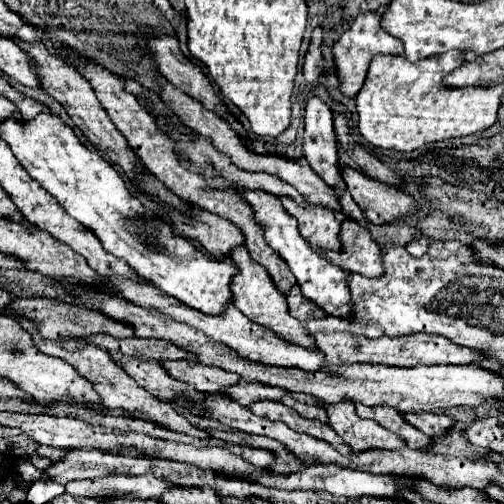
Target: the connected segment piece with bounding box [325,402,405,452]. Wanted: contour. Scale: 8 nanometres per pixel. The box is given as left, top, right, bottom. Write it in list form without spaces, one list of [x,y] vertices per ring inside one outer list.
[[[351,402],[341,404],[329,404],[327,408],[329,424],[331,428],[343,438],[345,444],[351,446],[353,452],[363,450],[395,450],[405,446],[405,440],[401,436],[395,436],[393,432],[385,430],[373,420],[363,420],[355,414],[355,406]]]

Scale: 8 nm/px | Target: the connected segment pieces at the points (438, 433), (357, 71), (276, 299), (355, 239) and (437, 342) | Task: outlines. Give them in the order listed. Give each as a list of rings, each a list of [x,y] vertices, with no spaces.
[[[423,412],[423,414],[405,414],[407,422],[411,426],[415,426],[417,430],[421,430],[423,434],[431,436],[431,438],[441,438],[447,434],[447,430],[453,428],[455,418],[445,416],[445,414],[431,414],[431,412]]]
[[[365,12],[365,14],[359,14],[353,22],[353,26],[333,44],[333,60],[335,60],[335,72],[337,72],[337,78],[341,80],[341,86],[339,90],[345,94],[345,96],[355,96],[361,86],[363,86],[363,80],[365,80],[365,74],[367,74],[367,68],[373,60],[373,56],[377,54],[393,54],[393,56],[401,56],[403,54],[403,44],[393,38],[391,34],[385,34],[383,28],[381,28],[381,16],[377,12]]]
[[[245,246],[235,248],[233,252],[235,252],[235,254],[231,254],[231,260],[233,260],[235,266],[239,268],[237,276],[233,276],[233,282],[231,282],[235,308],[239,308],[251,322],[261,324],[261,326],[267,326],[267,328],[273,330],[277,336],[281,336],[281,338],[285,338],[285,340],[291,340],[293,344],[299,342],[297,338],[309,336],[305,324],[301,324],[299,320],[295,320],[295,318],[289,316],[287,300],[283,298],[283,294],[277,292],[273,280],[267,276],[267,270],[265,270],[261,264],[255,264],[255,260],[251,260],[251,256],[249,256],[249,252],[247,252]]]
[[[345,220],[341,224],[341,244],[343,252],[323,250],[323,256],[331,264],[343,268],[345,272],[355,272],[367,278],[383,276],[381,248],[361,224]]]
[[[319,332],[315,334],[317,348],[327,356],[327,362],[333,366],[343,364],[385,364],[385,366],[437,366],[437,365],[465,365],[483,358],[477,350],[471,350],[453,344],[451,340],[445,340],[443,336],[431,336],[431,334],[411,334],[411,336],[399,336],[399,338],[377,338],[369,340],[363,336],[351,336],[349,332]]]

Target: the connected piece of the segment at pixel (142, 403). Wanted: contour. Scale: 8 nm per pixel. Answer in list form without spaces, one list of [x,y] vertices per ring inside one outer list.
[[[13,318],[17,324],[21,324],[27,332],[31,332],[33,336],[33,342],[35,346],[45,352],[45,354],[51,354],[51,356],[57,356],[61,360],[65,360],[67,364],[71,364],[83,378],[87,378],[91,384],[95,384],[95,392],[103,398],[103,402],[109,406],[109,408],[121,408],[125,412],[129,412],[133,418],[141,418],[141,420],[147,420],[147,422],[153,422],[157,426],[163,426],[163,428],[169,428],[169,430],[175,430],[175,432],[181,432],[181,434],[187,434],[187,436],[195,436],[195,438],[207,438],[207,434],[195,426],[191,426],[181,414],[175,412],[175,408],[169,404],[169,402],[161,402],[159,398],[155,398],[153,394],[149,394],[145,388],[141,388],[105,350],[99,350],[95,346],[85,346],[83,350],[79,352],[67,352],[61,348],[61,342],[69,340],[69,338],[59,338],[59,340],[45,340],[39,336],[35,324],[31,324],[31,320],[21,320],[21,318]]]

